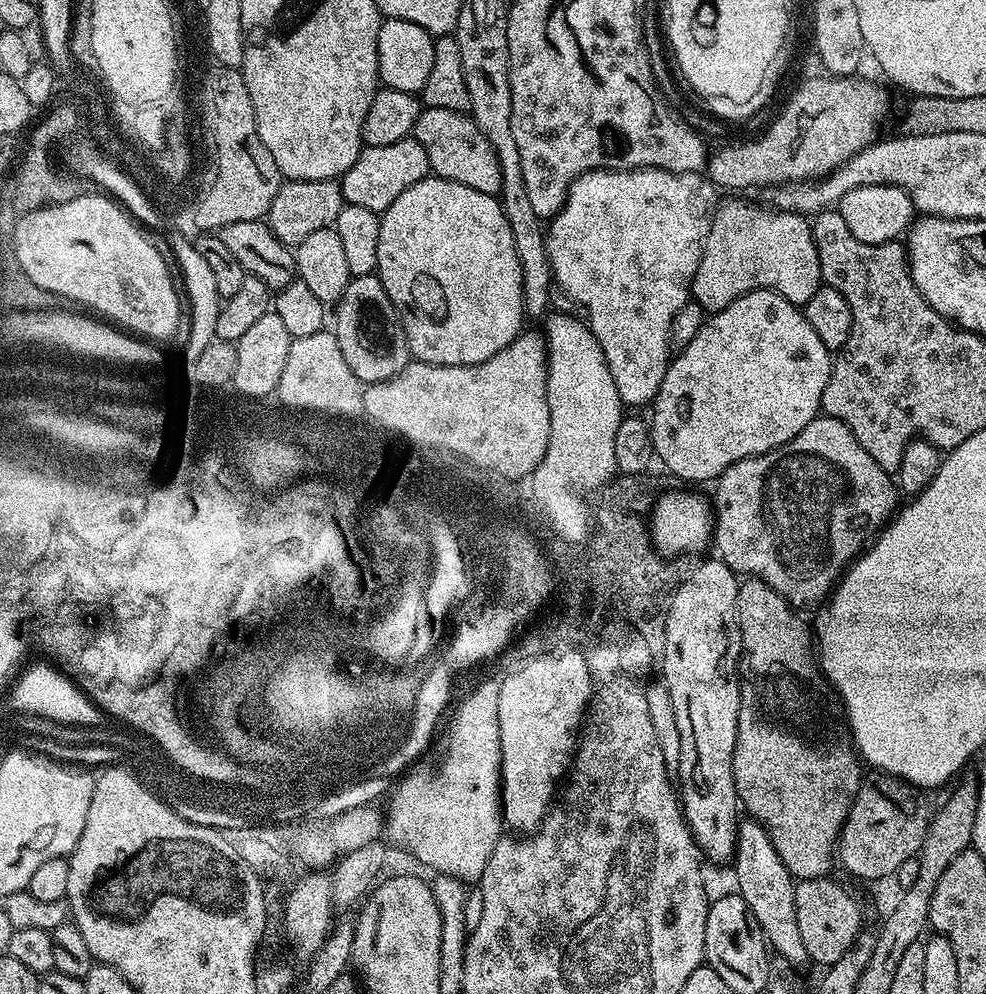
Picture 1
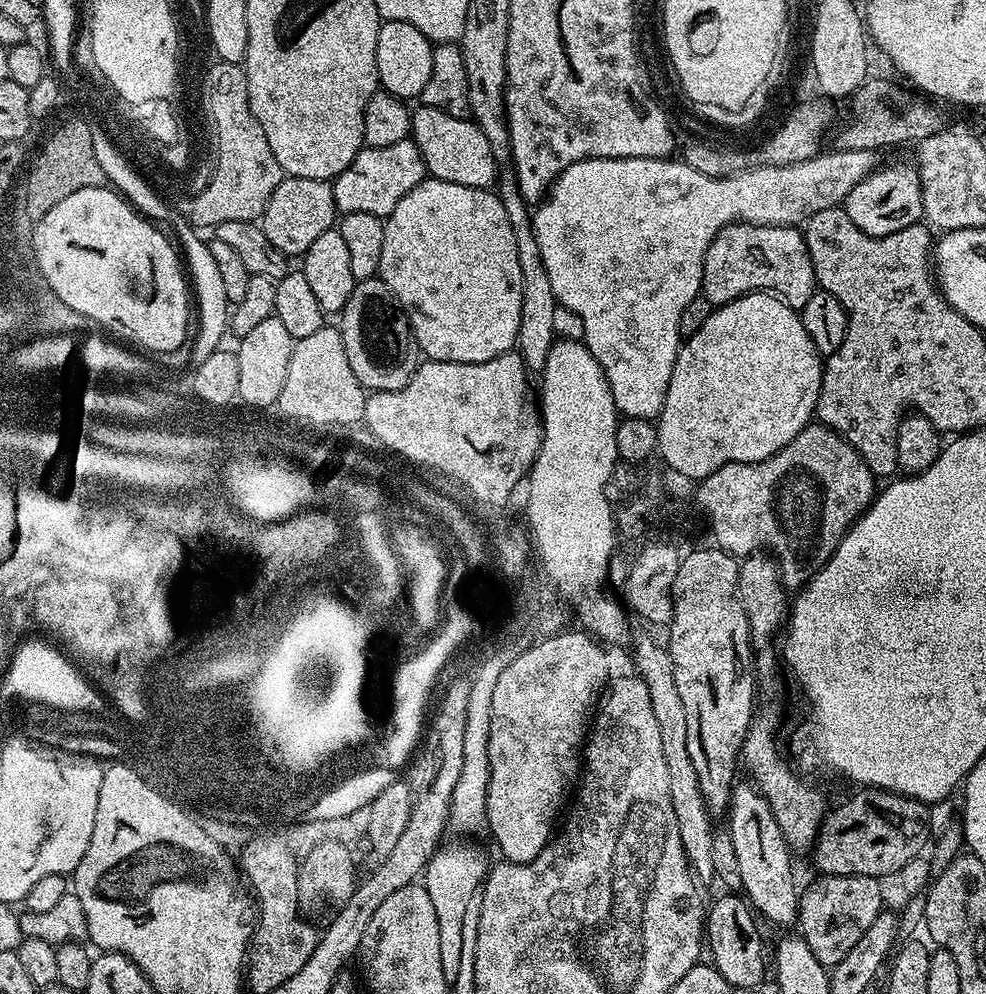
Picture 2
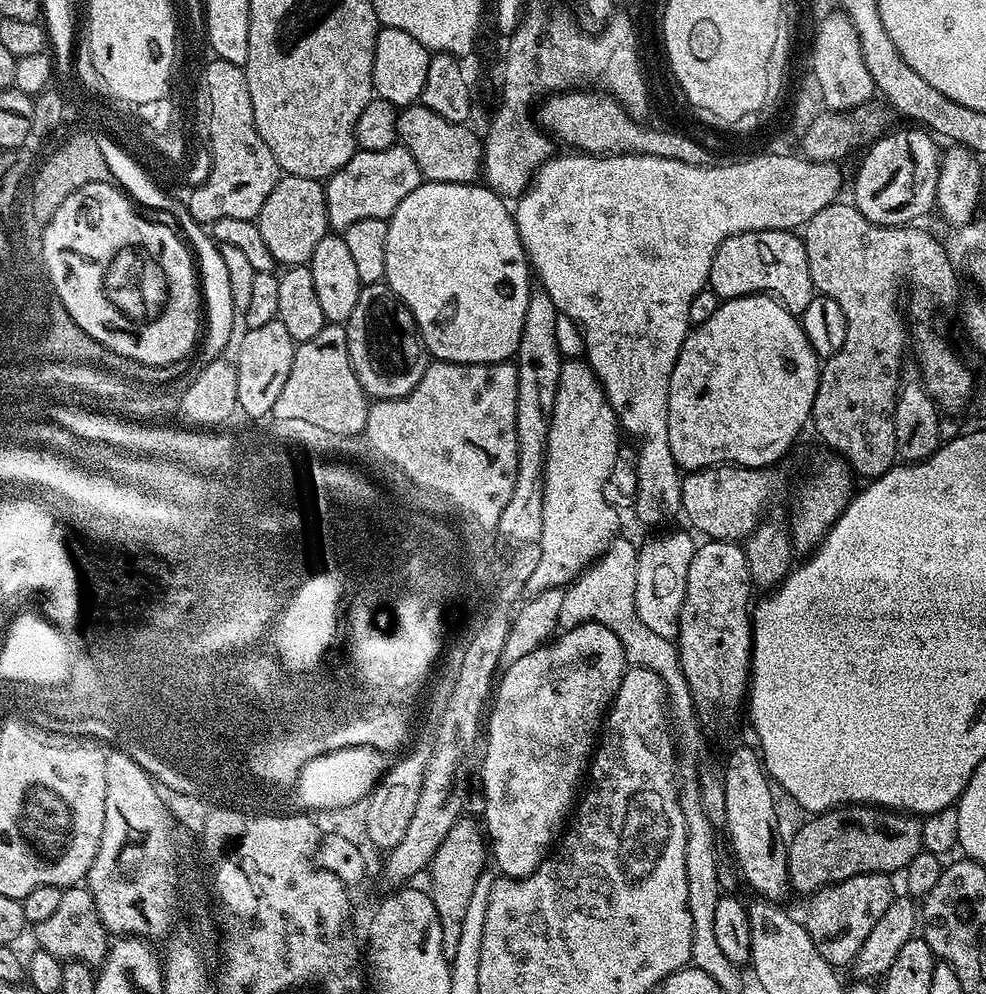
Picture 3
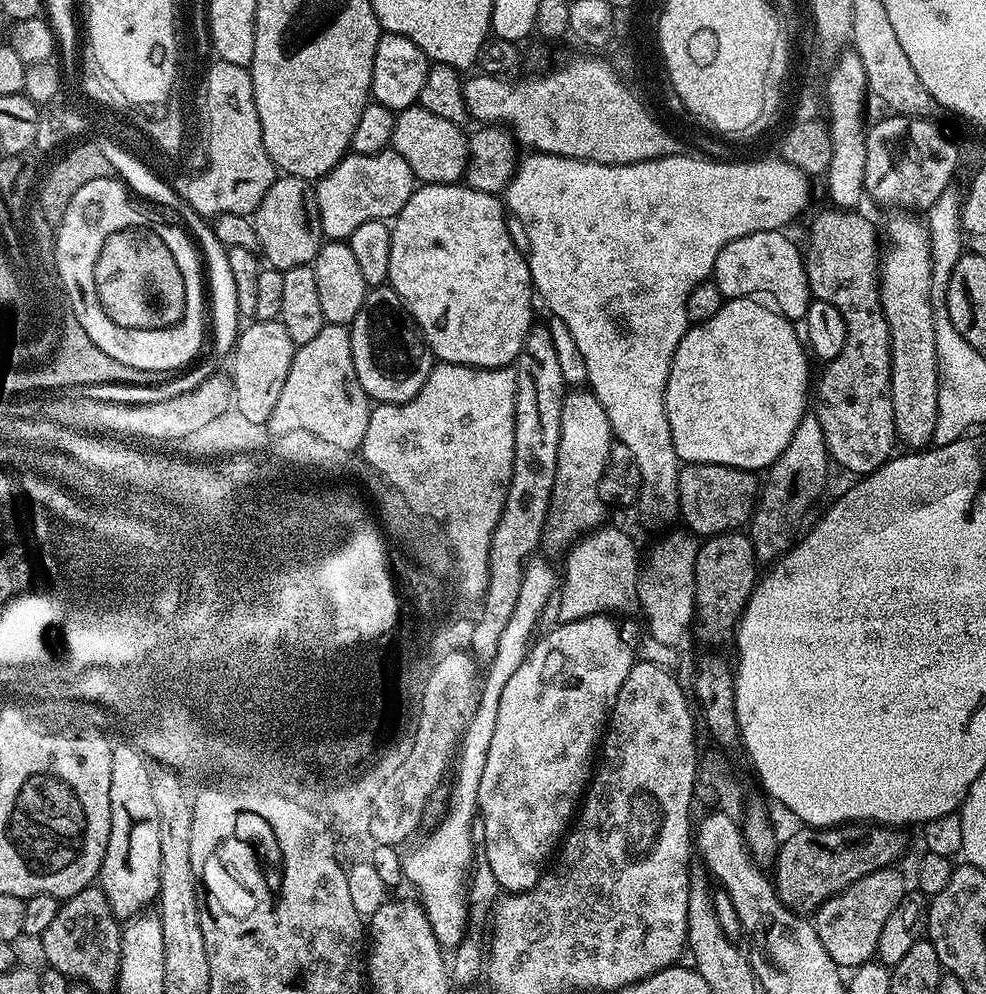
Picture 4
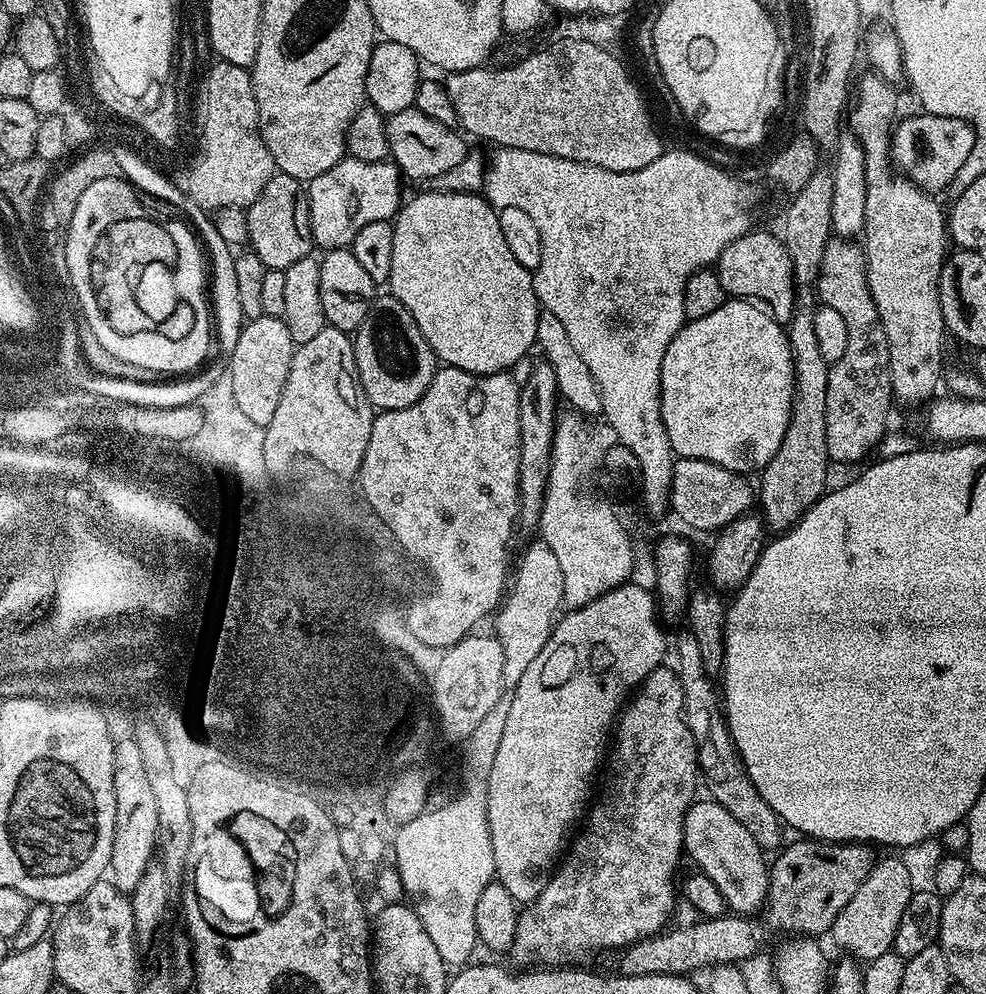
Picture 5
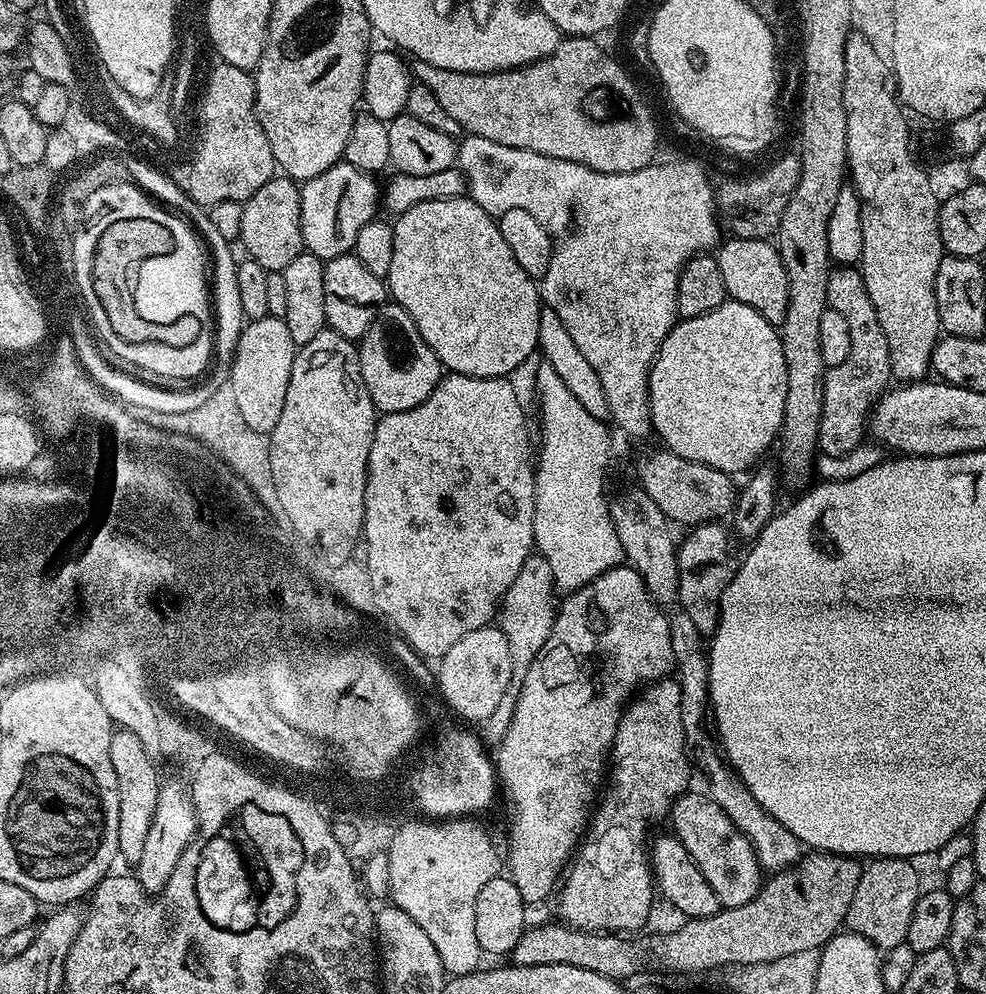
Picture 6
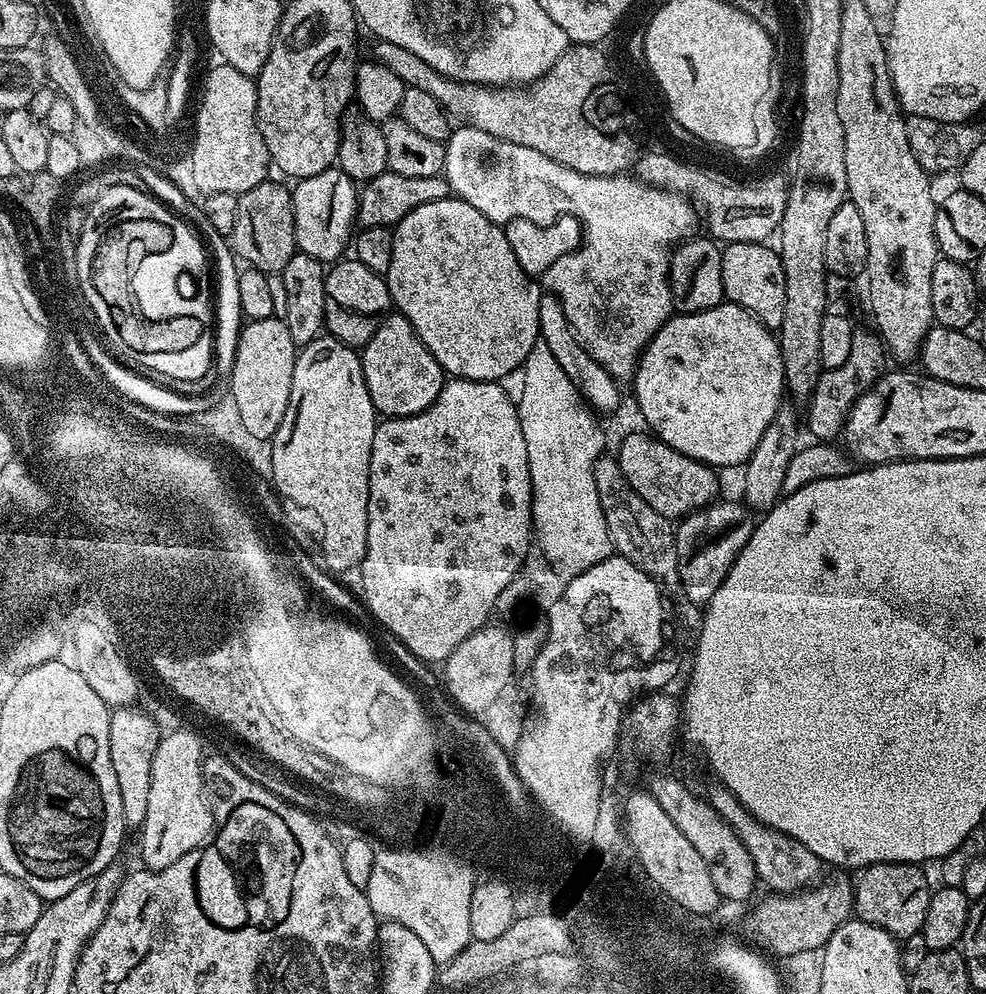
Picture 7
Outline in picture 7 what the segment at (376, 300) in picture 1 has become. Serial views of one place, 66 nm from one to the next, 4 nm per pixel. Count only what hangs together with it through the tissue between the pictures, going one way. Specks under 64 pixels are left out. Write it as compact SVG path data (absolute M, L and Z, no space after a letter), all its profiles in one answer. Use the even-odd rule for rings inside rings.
M399 314L385 316L378 330L374 330L370 342L366 342L360 352L360 365L366 378L366 390L370 390L370 402L374 402L377 413L384 418L413 416L426 410L446 383L446 373L434 354L430 354L418 338L414 326Z

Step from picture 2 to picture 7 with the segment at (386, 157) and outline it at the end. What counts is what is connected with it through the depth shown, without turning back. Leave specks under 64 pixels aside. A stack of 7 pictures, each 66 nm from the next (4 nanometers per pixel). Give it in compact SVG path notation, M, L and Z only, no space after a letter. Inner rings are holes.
M339 166L322 170L322 174L314 174L305 180L296 180L291 189L292 209L294 210L294 238L299 251L310 254L310 258L318 258L325 262L335 262L345 255L344 247L349 247L354 236L354 225L357 223L357 181L352 180Z

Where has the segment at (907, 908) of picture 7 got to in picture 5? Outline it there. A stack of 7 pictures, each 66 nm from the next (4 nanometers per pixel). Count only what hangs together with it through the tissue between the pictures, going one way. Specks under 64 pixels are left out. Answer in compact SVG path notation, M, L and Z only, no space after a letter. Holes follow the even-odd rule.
M892 856L885 860L884 857L877 859L866 882L858 886L854 898L850 898L850 902L842 906L838 918L834 918L830 929L833 942L844 954L863 962L872 961L893 951L892 943L896 937L898 922L902 922L902 914L906 914L906 906L913 891L912 872L902 861L895 860Z

